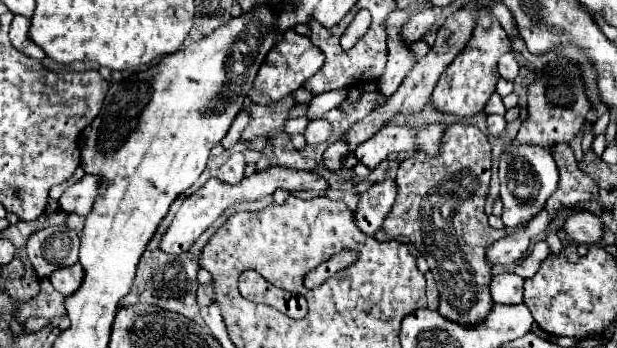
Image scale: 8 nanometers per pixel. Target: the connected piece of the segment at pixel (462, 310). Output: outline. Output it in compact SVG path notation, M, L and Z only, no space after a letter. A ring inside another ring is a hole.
M455 123L449 127L443 139L443 149L437 159L427 159L421 153L413 153L403 159L397 171L397 197L387 213L381 229L383 233L393 237L407 237L417 251L427 259L431 273L435 277L439 289L439 315L457 323L457 325L479 325L491 313L491 297L483 289L491 283L493 265L487 261L487 249L499 241L499 231L487 225L487 215L483 211L487 193L489 193L489 177L491 177L491 153L489 139L483 131L473 125Z

